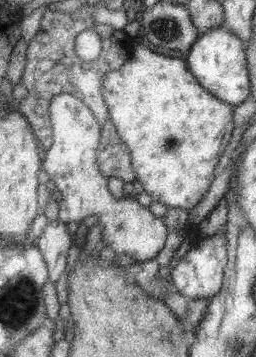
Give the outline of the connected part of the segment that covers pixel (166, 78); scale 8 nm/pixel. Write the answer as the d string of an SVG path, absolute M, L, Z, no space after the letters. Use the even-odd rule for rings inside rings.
M142 44L136 45L136 47L132 46L128 59L124 61L124 64L120 68L107 72L104 75L104 81L102 81L102 98L108 107L110 120L114 123L120 140L128 148L128 152L130 152L130 164L135 174L135 180L140 182L144 192L150 196L151 200L160 202L160 204L164 204L166 207L180 208L187 211L191 210L202 199L204 194L206 194L206 190L208 190L208 186L210 186L210 182L213 179L212 174L214 174L214 169L228 144L228 140L230 140L232 130L234 130L232 106L220 102L208 90L200 87L200 84L198 84L186 67L185 60L156 54L148 46L142 46Z

